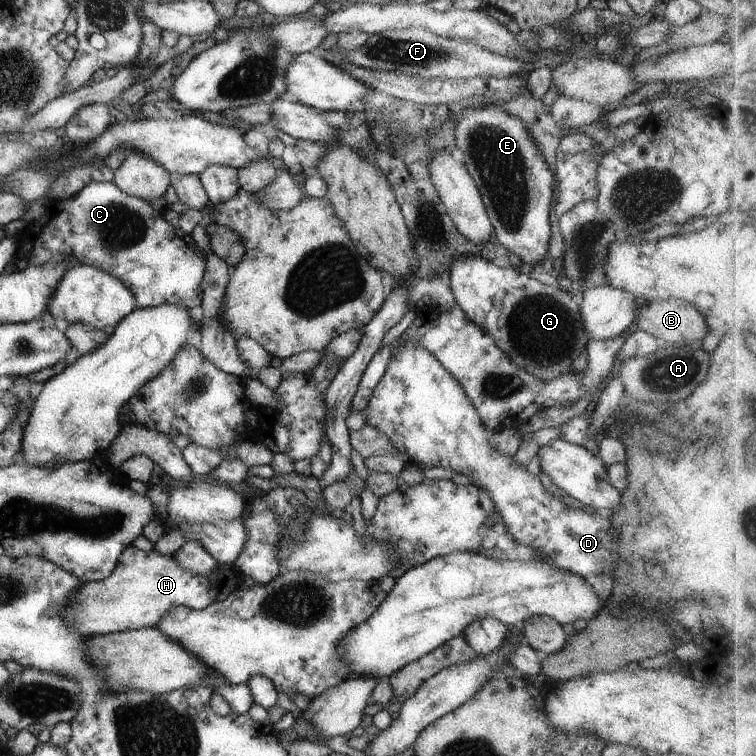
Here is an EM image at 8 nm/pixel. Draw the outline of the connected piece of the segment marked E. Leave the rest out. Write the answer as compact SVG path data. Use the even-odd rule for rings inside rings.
M498 104L464 109L456 116L455 134L463 165L480 191L495 237L531 269L548 253L548 214L556 180L535 138L523 120Z

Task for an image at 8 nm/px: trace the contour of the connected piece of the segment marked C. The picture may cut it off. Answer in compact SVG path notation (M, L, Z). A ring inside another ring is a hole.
M92 180L68 199L51 200L46 212L27 224L17 237L18 248L12 262L16 264L15 270L50 264L65 265L68 269L74 265L90 265L122 281L132 291L138 309L162 304L194 308L203 301L201 282L206 268L205 258L172 232L172 225L162 217L162 213L154 210L150 201L131 197L112 181Z

